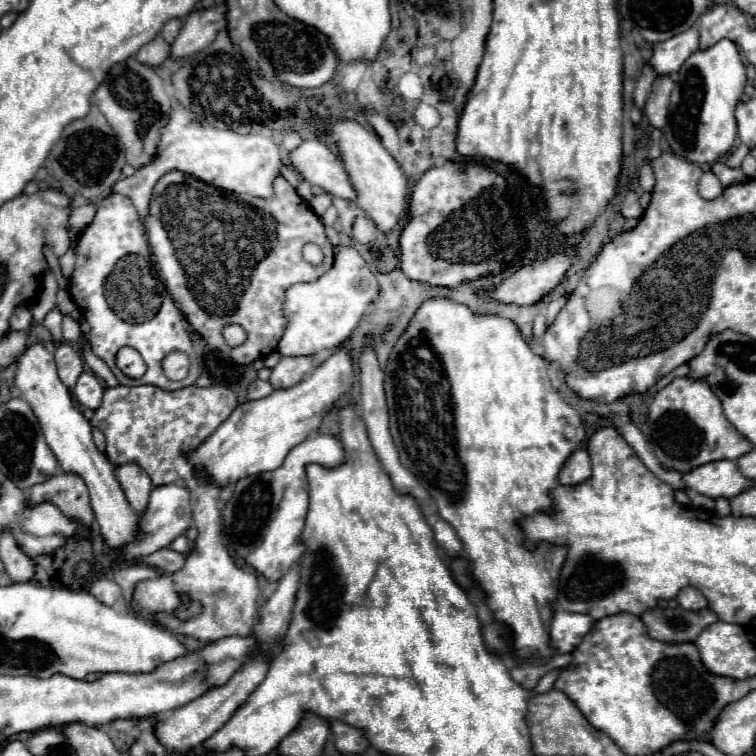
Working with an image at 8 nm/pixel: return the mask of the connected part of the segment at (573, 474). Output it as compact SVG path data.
M579 448L571 454L567 464L559 474L559 482L565 486L575 486L591 478L591 460L585 448Z

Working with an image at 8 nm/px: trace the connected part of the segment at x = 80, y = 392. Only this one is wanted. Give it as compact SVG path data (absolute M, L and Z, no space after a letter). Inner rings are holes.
M83 372L77 378L77 384L75 384L73 392L75 392L75 398L79 400L79 404L83 408L97 410L97 406L101 404L101 398L103 398L103 384L97 380L95 374Z

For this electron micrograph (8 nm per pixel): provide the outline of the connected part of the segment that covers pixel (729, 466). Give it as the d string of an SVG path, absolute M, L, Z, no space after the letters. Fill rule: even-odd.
M737 460L709 462L689 474L683 474L683 478L685 478L687 488L703 496L709 496L709 498L723 496L729 500L755 484L741 474Z

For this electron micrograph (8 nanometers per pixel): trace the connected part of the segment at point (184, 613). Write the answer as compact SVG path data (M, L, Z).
M181 594L179 598L179 606L175 608L173 616L179 618L179 620L189 620L189 618L195 618L201 614L201 604L197 600L193 600L191 596L187 594Z

